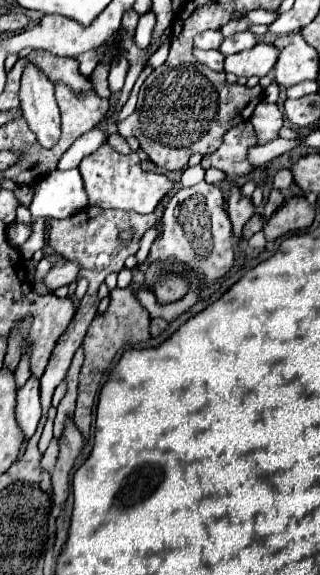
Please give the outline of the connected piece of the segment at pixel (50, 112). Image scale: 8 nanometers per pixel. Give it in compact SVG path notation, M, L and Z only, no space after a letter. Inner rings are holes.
M27 64L23 72L19 98L23 118L35 132L37 142L47 150L53 148L61 136L61 120L55 90L53 84L43 76L43 72L33 68L33 64Z

